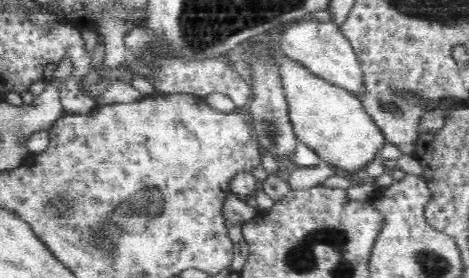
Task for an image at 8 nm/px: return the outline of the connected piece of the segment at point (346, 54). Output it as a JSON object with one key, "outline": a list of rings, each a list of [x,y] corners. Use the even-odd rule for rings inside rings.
{"outline":[[[307,18],[293,22],[286,31],[283,31],[280,48],[281,52],[285,54],[284,56],[298,62],[309,72],[359,96],[361,85],[364,82],[361,78],[361,70],[355,51],[349,40],[345,39],[345,36],[340,32],[340,25],[333,24],[332,20],[319,22],[317,19]]]}

